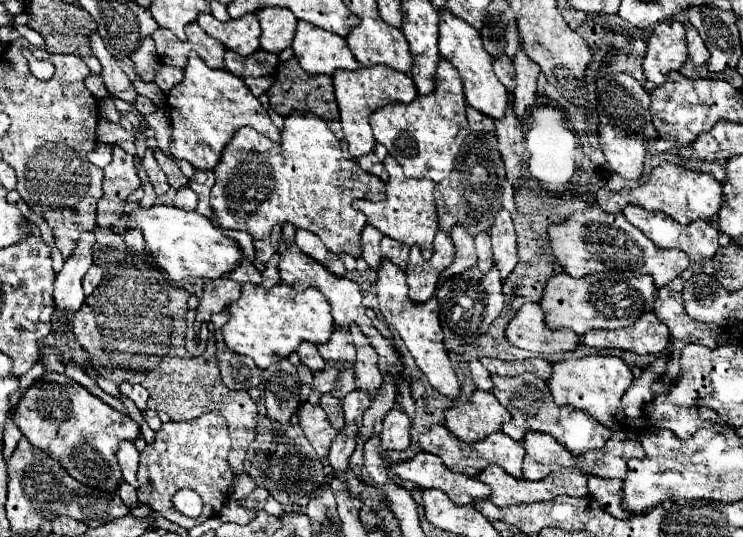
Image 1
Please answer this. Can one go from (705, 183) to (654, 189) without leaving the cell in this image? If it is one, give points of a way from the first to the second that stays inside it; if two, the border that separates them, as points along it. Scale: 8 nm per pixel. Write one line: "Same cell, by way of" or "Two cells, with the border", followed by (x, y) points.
Same cell, by way of (679, 194)

